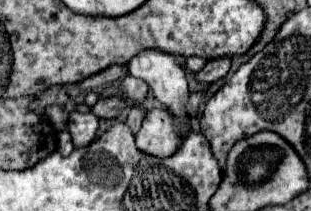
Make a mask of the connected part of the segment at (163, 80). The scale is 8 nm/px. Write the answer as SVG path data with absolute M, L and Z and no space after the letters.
M155 49L141 51L137 57L133 57L129 61L127 69L129 69L129 75L131 77L143 79L151 87L153 95L165 105L165 109L175 119L175 125L179 127L179 131L183 131L183 137L185 137L191 131L191 127L189 127L189 115L187 115L187 109L185 109L185 103L187 103L187 97L189 97L189 89L187 89L185 71L177 63L177 57L167 55L167 53L161 53L161 51L155 51Z

